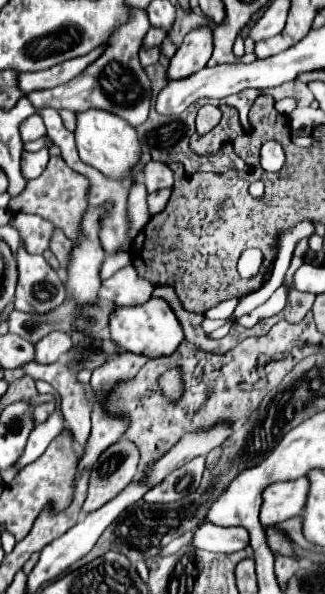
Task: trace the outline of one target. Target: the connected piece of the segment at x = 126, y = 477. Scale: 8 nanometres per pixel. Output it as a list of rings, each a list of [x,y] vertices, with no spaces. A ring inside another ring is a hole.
[[[123,438],[111,444],[91,468],[89,492],[83,502],[81,514],[89,514],[101,508],[111,498],[115,498],[127,484],[131,484],[137,472],[137,462],[139,452],[133,444],[129,444],[129,440]]]

